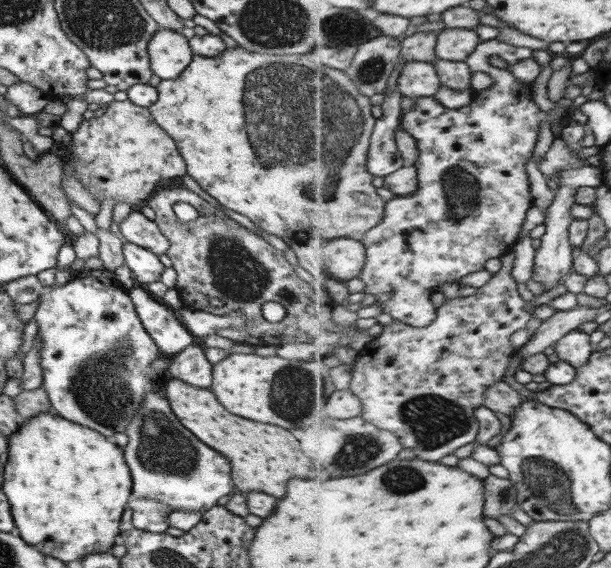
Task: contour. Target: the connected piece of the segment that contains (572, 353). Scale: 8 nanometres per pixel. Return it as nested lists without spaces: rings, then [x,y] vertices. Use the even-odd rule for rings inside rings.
[[[580,329],[570,331],[554,346],[557,356],[564,362],[572,364],[577,370],[590,362],[594,352],[592,351],[593,347],[591,334],[586,334]]]

